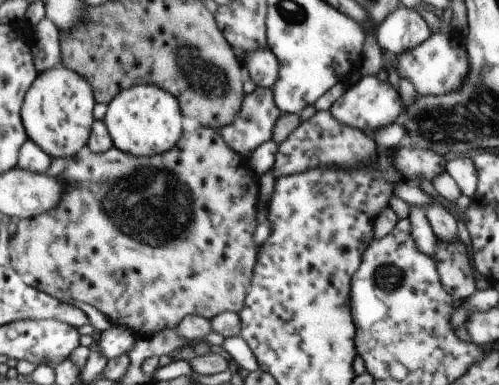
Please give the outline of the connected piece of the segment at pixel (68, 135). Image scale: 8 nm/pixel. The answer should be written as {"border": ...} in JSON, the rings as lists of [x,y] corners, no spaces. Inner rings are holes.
{"border":[[[62,63],[55,68],[42,72],[42,75],[37,77],[37,81],[29,89],[21,113],[25,132],[29,134],[30,141],[40,146],[54,159],[60,157],[72,158],[76,154],[76,150],[85,147],[88,144],[89,136],[92,134],[92,120],[94,120],[92,108],[94,108],[95,96],[92,96],[93,90],[90,90],[92,84],[78,72],[73,72],[72,69]]]}

